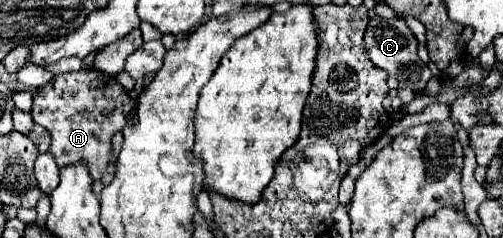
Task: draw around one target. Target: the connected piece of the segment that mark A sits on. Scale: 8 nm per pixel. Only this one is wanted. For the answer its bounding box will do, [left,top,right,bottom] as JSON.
[33,69,135,179]

